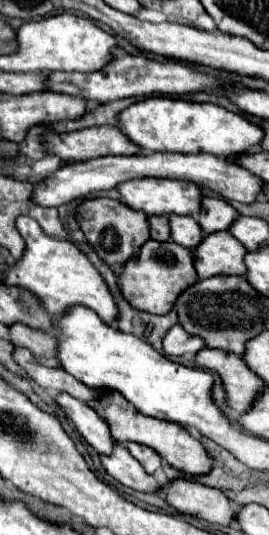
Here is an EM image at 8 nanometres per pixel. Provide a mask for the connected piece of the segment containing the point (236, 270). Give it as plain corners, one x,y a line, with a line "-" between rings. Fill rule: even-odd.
213,232
203,236
193,250
195,270
199,278
217,274
245,274
245,248
229,232

